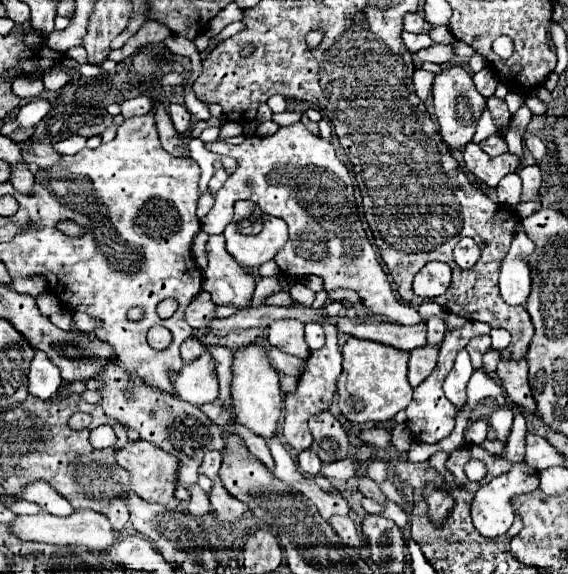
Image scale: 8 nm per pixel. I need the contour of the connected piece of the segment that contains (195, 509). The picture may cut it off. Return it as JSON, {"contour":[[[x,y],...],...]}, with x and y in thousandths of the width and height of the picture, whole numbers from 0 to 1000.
{"contour":[[[342,843],[338,850],[331,850],[331,857],[335,857],[335,878],[331,878],[335,895],[342,895],[342,899],[356,899],[356,895],[370,892],[366,861],[363,861],[349,843]]]}

